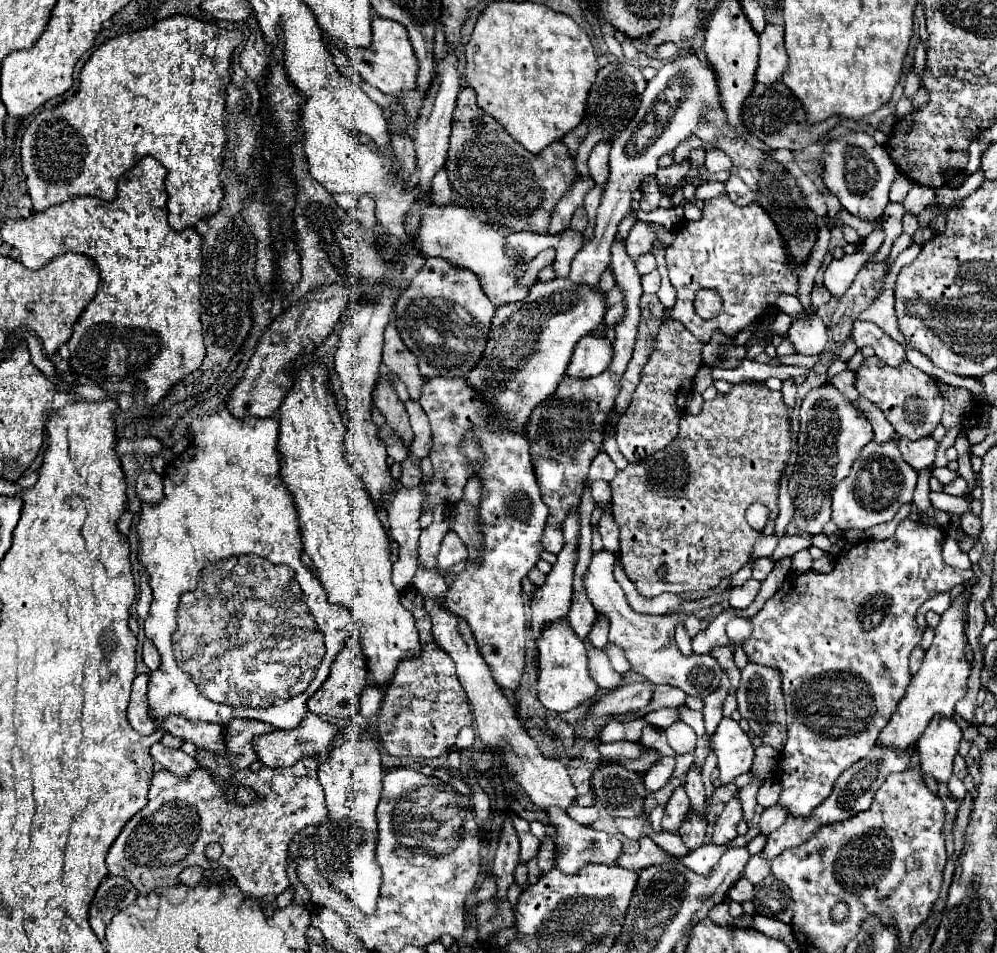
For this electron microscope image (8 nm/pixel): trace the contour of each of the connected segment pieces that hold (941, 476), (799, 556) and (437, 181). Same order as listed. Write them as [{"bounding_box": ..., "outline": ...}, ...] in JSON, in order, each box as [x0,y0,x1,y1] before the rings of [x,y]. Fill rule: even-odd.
[{"bounding_box":[931,467,959,485],"outline":[[[940,467],[935,468],[931,472],[931,476],[937,478],[943,485],[946,485],[951,482],[951,480],[954,480],[957,476],[959,476],[959,473],[953,472],[947,467]]]},{"bounding_box":[791,549,813,574],"outline":[[[803,549],[793,556],[793,564],[791,564],[791,570],[797,572],[797,574],[803,574],[808,572],[813,564],[813,559],[810,555],[809,549]]]},{"bounding_box":[431,168,451,206],"outline":[[[441,168],[435,176],[433,176],[433,182],[431,182],[431,190],[433,190],[433,202],[437,206],[443,206],[451,200],[451,184],[447,180],[447,172],[445,168]]]}]

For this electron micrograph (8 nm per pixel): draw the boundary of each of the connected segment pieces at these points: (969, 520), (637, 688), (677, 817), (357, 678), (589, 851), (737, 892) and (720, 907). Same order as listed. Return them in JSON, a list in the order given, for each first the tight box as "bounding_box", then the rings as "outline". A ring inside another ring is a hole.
[{"bounding_box":[961,512,981,536],"outline":[[[965,512],[965,514],[961,516],[961,528],[963,528],[965,532],[969,532],[971,536],[977,536],[977,532],[981,532],[981,520],[979,520],[975,514]]]},{"bounding_box":[589,682,653,718],"outline":[[[633,682],[633,684],[623,684],[611,694],[601,696],[589,706],[589,712],[593,718],[613,718],[613,716],[623,716],[631,710],[639,710],[649,704],[653,696],[653,684],[645,682]]]},{"bounding_box":[661,788,689,832],"outline":[[[677,788],[667,802],[665,816],[663,816],[663,822],[661,822],[661,830],[663,832],[679,830],[679,826],[687,818],[687,814],[689,814],[689,798],[687,798],[683,788]]]},{"bounding_box":[307,646,367,718],"outline":[[[345,646],[333,666],[331,666],[331,674],[325,680],[325,684],[321,686],[321,690],[317,690],[309,702],[307,708],[309,712],[317,714],[317,716],[333,716],[333,718],[349,718],[361,712],[361,686],[365,686],[367,682],[367,666],[365,666],[365,656],[361,646]]]},{"bounding_box":[549,808,623,874],"outline":[[[551,808],[549,810],[551,822],[557,828],[557,836],[555,836],[555,846],[557,846],[557,856],[555,856],[555,864],[563,874],[579,874],[579,870],[587,864],[607,864],[607,866],[615,866],[623,848],[621,848],[621,840],[607,834],[607,832],[597,832],[591,830],[587,826],[581,826],[579,822],[575,822],[567,812]]]},{"bounding_box":[729,878,753,902],"outline":[[[741,878],[731,890],[729,890],[729,900],[735,902],[745,902],[753,898],[753,884],[747,878]]]},{"bounding_box":[709,902,731,926],"outline":[[[727,902],[717,904],[717,906],[715,906],[715,908],[709,912],[709,918],[711,918],[713,922],[721,924],[721,926],[731,924],[731,918],[729,918],[729,906],[727,906]]]}]

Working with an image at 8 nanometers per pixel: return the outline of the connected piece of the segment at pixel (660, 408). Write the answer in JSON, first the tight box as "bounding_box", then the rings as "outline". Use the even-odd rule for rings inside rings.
{"bounding_box":[615,318,703,464],"outline":[[[667,318],[659,328],[655,350],[651,352],[641,372],[641,380],[633,392],[631,404],[615,430],[617,446],[627,462],[635,464],[645,460],[653,452],[665,448],[677,436],[681,412],[685,412],[687,396],[693,392],[693,378],[701,368],[701,348],[703,342],[673,318]]]}

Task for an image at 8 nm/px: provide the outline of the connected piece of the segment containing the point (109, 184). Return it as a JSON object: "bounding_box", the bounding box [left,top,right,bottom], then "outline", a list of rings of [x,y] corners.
{"bounding_box":[21,16,243,232],"outline":[[[171,16],[171,18],[165,18],[165,20],[157,22],[155,26],[147,28],[147,30],[123,34],[123,36],[117,36],[117,38],[105,42],[103,46],[99,46],[81,70],[79,92],[75,92],[75,96],[69,102],[59,104],[57,108],[39,112],[23,134],[21,164],[23,164],[23,172],[25,172],[27,194],[33,200],[33,210],[41,212],[41,210],[47,210],[49,206],[57,206],[61,202],[67,202],[69,198],[75,198],[75,196],[95,196],[99,200],[113,202],[117,198],[115,196],[117,194],[117,180],[125,172],[129,172],[141,158],[151,156],[157,162],[161,162],[169,172],[167,174],[167,209],[169,226],[173,230],[179,232],[179,230],[185,230],[185,228],[193,228],[197,220],[213,216],[219,210],[221,200],[223,200],[223,188],[221,188],[219,174],[221,174],[221,168],[223,168],[223,150],[225,150],[225,142],[227,142],[225,128],[223,128],[223,112],[225,112],[227,86],[231,82],[231,78],[229,78],[231,52],[233,52],[233,48],[239,46],[241,38],[243,38],[243,34],[239,30],[225,30],[225,28],[219,28],[211,22],[203,22],[203,20],[197,20],[197,18],[191,18],[191,16]]]}

